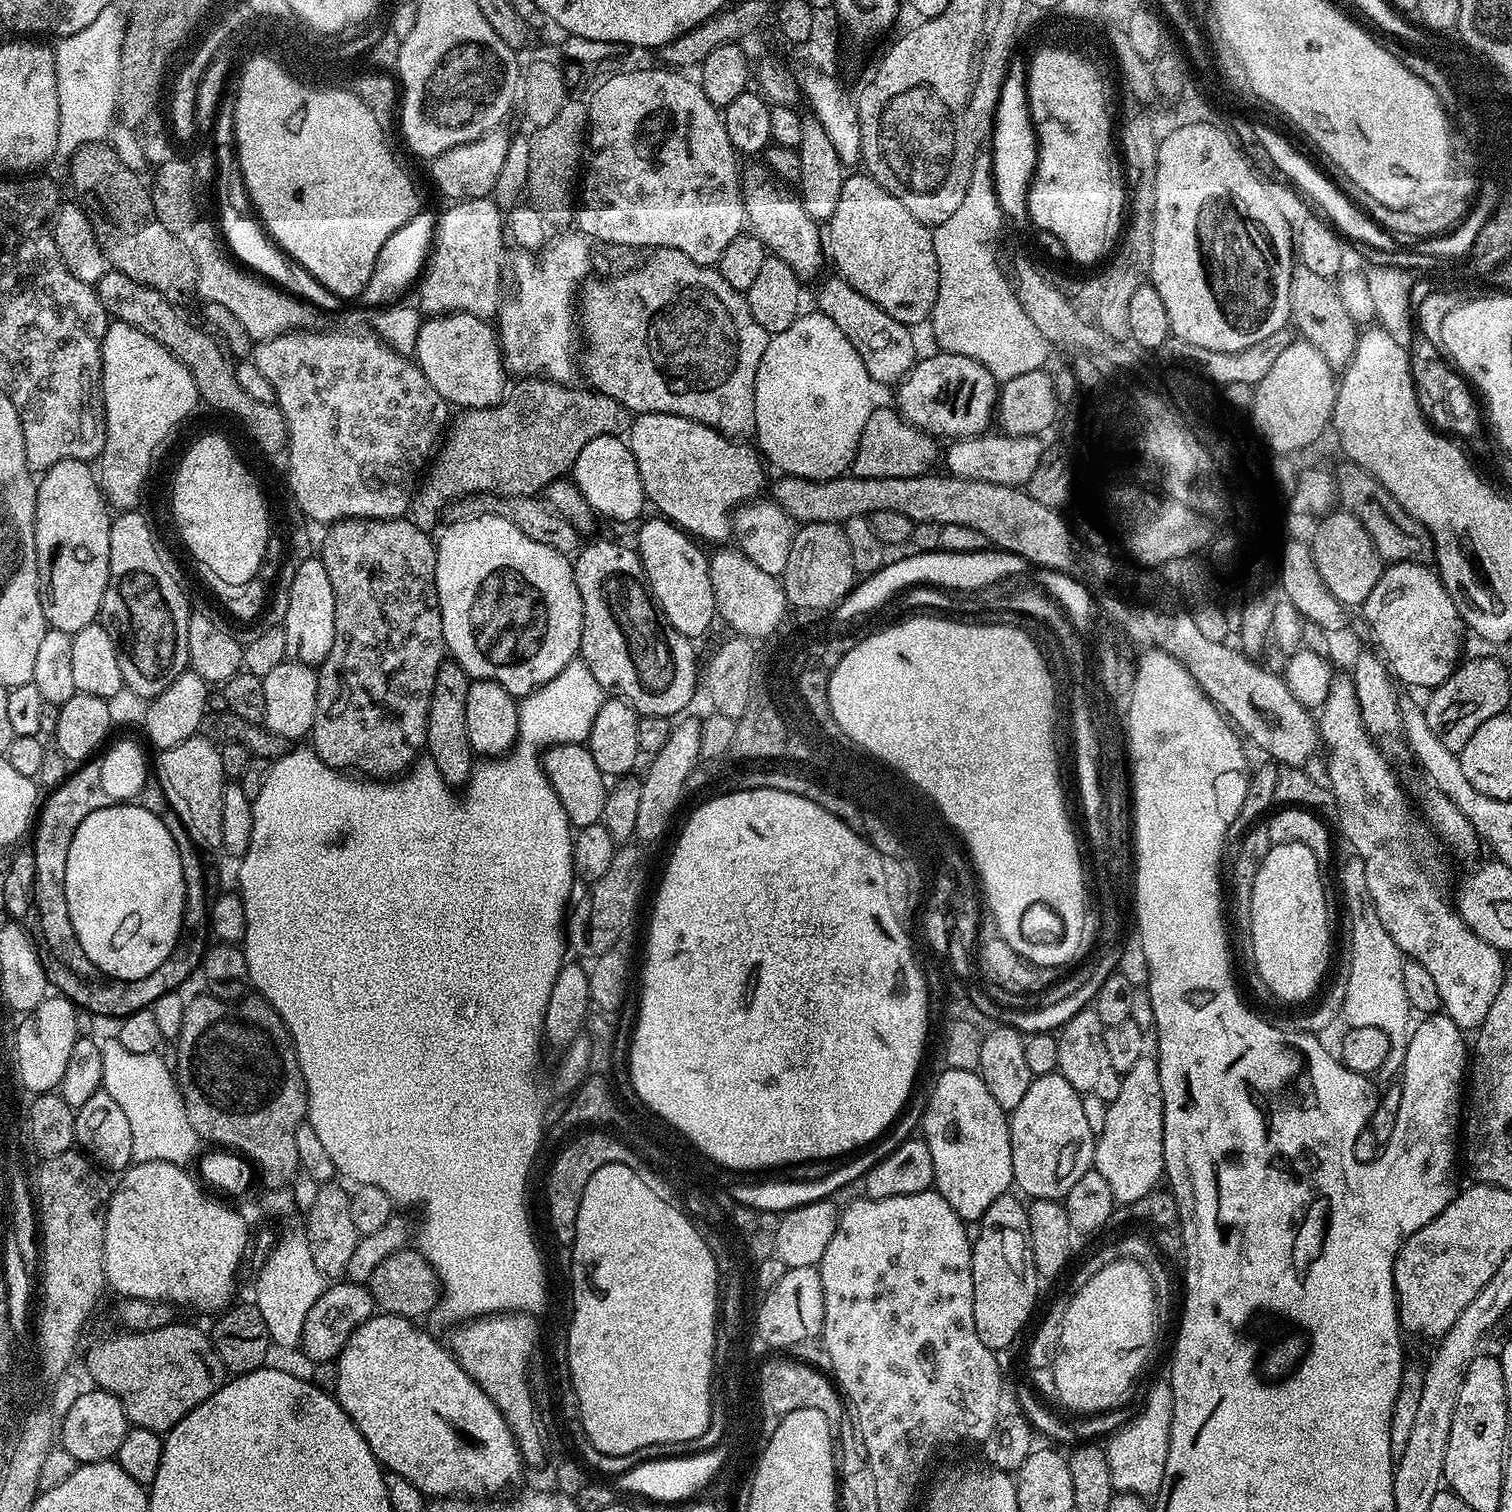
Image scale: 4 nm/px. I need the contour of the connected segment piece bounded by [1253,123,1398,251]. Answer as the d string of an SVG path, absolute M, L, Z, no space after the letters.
M1255 123L1253 125L1255 136L1262 146L1266 147L1266 152L1271 159L1273 167L1279 170L1306 194L1308 194L1320 207L1324 208L1324 213L1332 226L1336 228L1343 237L1351 241L1368 243L1384 251L1394 251L1398 248L1397 237L1382 228L1380 224L1372 220L1364 210L1360 209L1354 202L1348 200L1346 193L1338 185L1328 180L1315 166L1300 152L1298 152L1282 135L1272 130L1270 127Z

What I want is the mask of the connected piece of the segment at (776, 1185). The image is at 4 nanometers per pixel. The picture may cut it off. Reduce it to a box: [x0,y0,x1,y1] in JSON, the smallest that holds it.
[733,1101,925,1214]

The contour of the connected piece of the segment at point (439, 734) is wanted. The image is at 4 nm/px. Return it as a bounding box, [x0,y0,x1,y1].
[426,662,474,786]

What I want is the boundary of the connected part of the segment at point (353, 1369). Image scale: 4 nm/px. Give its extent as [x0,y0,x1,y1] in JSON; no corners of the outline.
[334,1314,522,1498]

